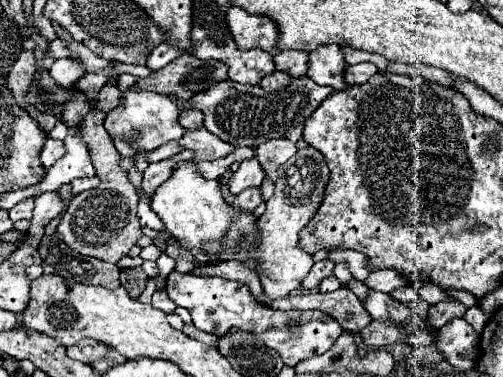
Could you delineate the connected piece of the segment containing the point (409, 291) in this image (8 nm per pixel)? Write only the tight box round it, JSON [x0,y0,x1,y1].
[391,285,417,303]

